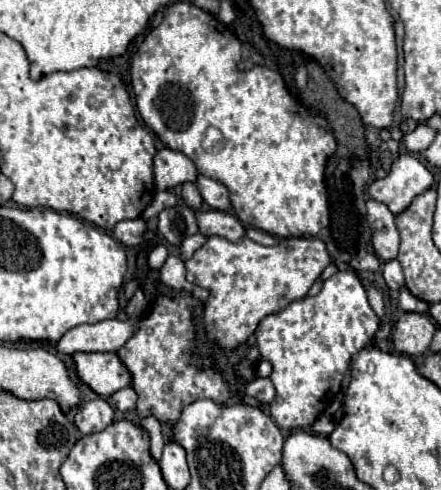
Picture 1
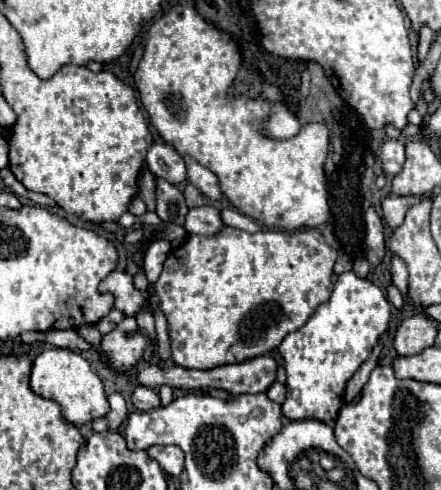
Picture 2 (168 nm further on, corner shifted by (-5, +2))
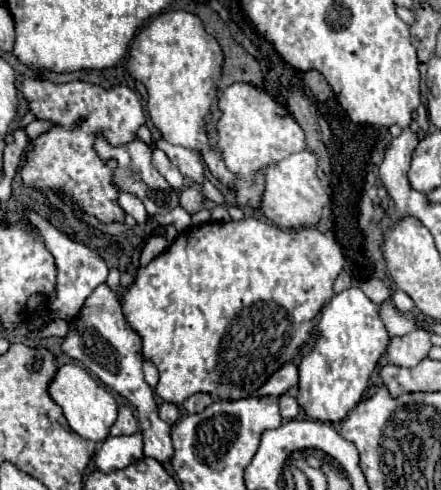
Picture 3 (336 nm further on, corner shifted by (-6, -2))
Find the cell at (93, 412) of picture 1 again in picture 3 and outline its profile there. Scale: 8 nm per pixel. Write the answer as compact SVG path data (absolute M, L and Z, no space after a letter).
M120 406L118 408L118 418L114 422L114 426L110 428L110 436L120 436L120 434L134 434L138 430L136 418L132 414L132 410L128 406Z

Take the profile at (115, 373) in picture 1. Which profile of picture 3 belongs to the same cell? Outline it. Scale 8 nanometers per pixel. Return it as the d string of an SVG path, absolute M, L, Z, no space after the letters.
M288 362L284 366L280 366L280 370L276 374L272 374L272 378L268 378L268 382L264 382L264 386L260 386L260 390L256 390L256 396L264 396L264 394L280 396L296 384L298 384L298 368L296 368L296 364Z

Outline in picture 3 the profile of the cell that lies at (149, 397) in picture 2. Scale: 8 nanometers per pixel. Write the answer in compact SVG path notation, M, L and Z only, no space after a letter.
M164 402L162 406L158 406L158 416L166 422L166 424L174 424L178 420L178 406L176 404L170 404L170 402Z

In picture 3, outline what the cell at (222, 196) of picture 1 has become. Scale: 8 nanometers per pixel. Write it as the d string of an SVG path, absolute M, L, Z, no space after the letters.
M158 140L156 148L164 150L166 156L172 160L172 164L178 166L178 170L182 172L182 176L190 178L194 184L202 184L206 180L200 156L194 154L192 150L188 150L184 146L174 146L174 144L166 142L166 140Z

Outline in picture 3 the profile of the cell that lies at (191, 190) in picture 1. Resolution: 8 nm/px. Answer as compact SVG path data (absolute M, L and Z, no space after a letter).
M194 186L182 190L182 194L180 194L180 206L186 212L190 212L190 214L200 212L204 208L204 196L202 196L202 192L198 188L194 188Z

